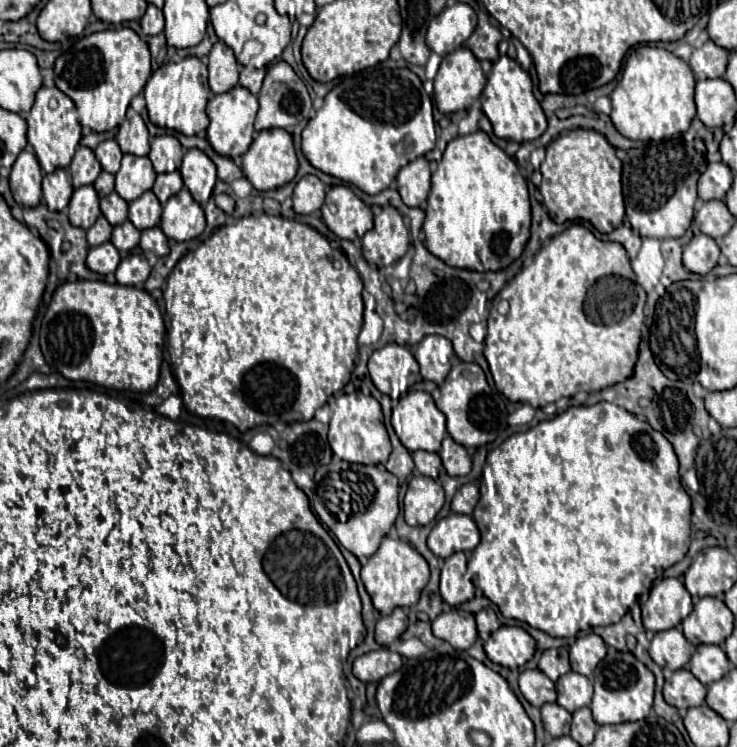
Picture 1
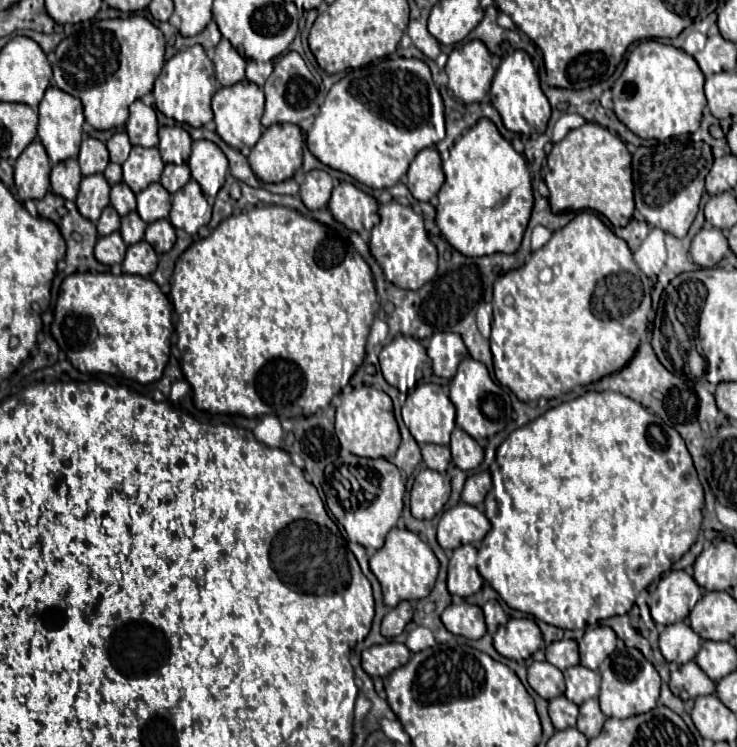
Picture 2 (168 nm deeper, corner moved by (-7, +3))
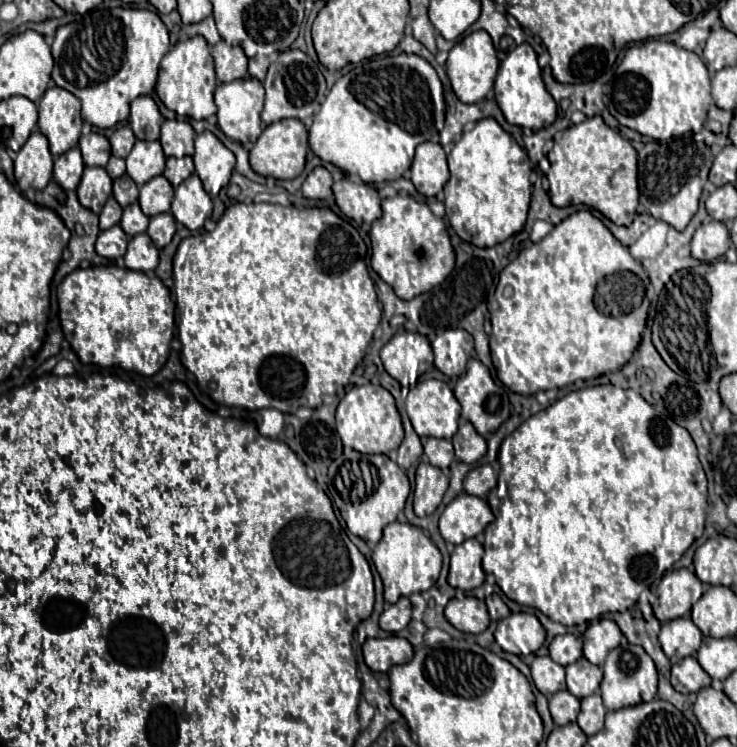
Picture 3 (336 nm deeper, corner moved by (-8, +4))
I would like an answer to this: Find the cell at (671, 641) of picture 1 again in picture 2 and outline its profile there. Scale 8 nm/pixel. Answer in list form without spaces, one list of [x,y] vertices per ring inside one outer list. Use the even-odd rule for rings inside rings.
[[[684,621],[672,623],[664,627],[658,639],[660,651],[666,661],[670,663],[688,663],[688,659],[694,659],[700,649],[700,637],[692,631],[692,627]]]

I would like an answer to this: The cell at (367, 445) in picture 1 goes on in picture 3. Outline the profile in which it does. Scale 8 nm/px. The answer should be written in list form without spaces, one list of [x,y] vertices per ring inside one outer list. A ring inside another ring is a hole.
[[[375,384],[353,386],[337,406],[337,434],[343,446],[361,454],[389,454],[403,440],[403,424],[389,390]]]

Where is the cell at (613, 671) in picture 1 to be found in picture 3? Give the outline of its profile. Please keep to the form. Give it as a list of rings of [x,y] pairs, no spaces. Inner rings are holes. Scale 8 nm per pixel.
[[[623,644],[609,652],[605,666],[603,666],[603,682],[601,682],[601,696],[607,710],[621,710],[629,706],[637,706],[643,702],[651,702],[657,696],[657,670],[653,660],[641,646]]]

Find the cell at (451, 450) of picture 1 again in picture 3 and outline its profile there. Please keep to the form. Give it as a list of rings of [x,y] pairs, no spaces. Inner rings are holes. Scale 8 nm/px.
[[[461,422],[459,424],[459,430],[453,436],[453,446],[455,446],[457,460],[461,460],[465,464],[479,462],[487,452],[485,440],[473,430],[471,422]]]

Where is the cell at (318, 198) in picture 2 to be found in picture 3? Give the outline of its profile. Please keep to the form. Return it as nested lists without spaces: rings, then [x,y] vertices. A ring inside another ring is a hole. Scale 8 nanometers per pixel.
[[[317,166],[305,178],[305,182],[301,186],[301,192],[307,200],[325,200],[325,198],[331,196],[331,184],[333,184],[331,174],[323,166]]]

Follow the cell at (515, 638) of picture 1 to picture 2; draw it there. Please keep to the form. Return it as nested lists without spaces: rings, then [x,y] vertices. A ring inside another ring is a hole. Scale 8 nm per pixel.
[[[510,619],[494,633],[494,647],[500,655],[516,661],[528,659],[542,645],[542,633],[532,619]]]

